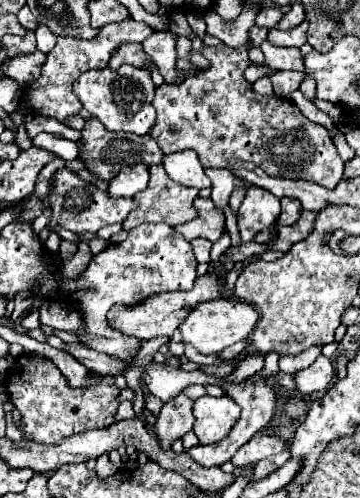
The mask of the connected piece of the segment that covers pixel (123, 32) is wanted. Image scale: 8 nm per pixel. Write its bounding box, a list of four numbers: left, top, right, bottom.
[24,18,152,124]

